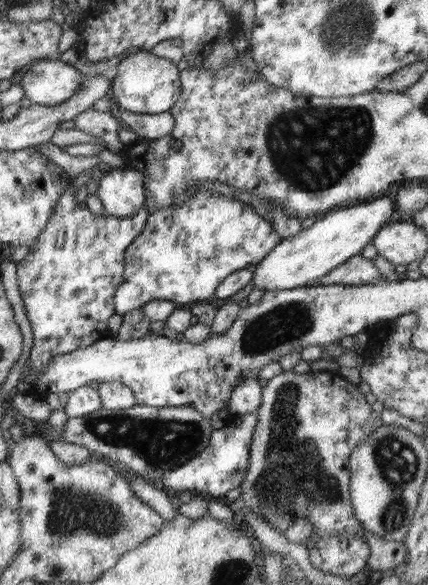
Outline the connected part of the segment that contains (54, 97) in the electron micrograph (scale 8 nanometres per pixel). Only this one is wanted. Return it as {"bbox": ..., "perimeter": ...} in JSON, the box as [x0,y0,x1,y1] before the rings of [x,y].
{"bbox":[19,60,80,106],"perimeter":[[[38,60],[19,82],[31,104],[56,106],[72,97],[80,85],[80,68],[57,60]]]}

